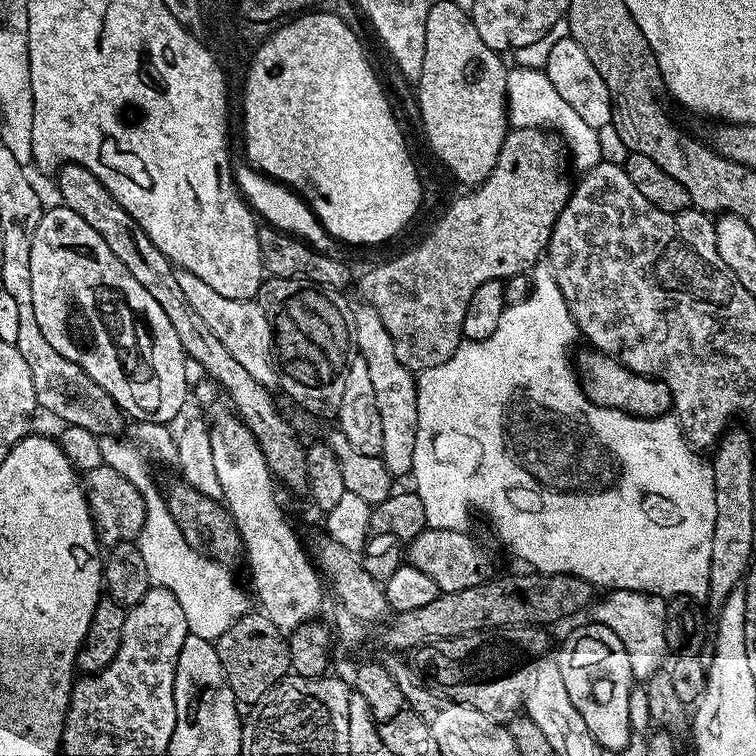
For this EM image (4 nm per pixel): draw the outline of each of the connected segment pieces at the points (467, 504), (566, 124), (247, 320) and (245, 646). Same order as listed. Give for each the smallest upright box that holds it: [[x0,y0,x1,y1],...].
[[410,262,715,601],[506,67,601,170],[176,268,278,390],[214,610,291,705]]

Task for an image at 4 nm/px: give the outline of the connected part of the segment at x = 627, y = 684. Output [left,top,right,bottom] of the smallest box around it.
[555,622,634,754]

